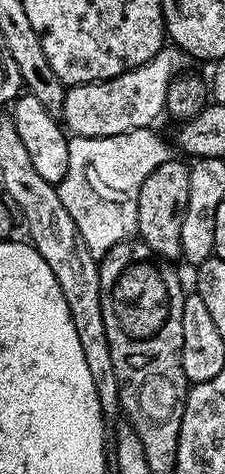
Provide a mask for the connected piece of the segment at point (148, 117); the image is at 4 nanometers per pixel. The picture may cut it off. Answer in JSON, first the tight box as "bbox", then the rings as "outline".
{"bbox":[62,45,190,138],"outline":[[[165,45],[146,64],[133,70],[122,72],[116,78],[107,78],[104,82],[83,82],[80,86],[68,86],[64,91],[64,109],[62,122],[69,135],[77,138],[97,138],[98,136],[118,136],[131,130],[142,130],[153,125],[159,114],[165,113],[166,92],[173,78],[189,65],[190,59],[179,46]]]}

